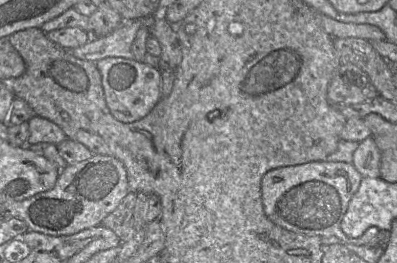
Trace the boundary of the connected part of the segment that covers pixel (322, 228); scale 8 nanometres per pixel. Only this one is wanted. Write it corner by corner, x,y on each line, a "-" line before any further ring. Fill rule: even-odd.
313,161
268,171
261,181
261,196
266,216
276,225
307,236
335,236
344,243
364,245
380,231
369,227
362,236
352,238
341,229
341,221
349,202
357,192
361,174
346,162

